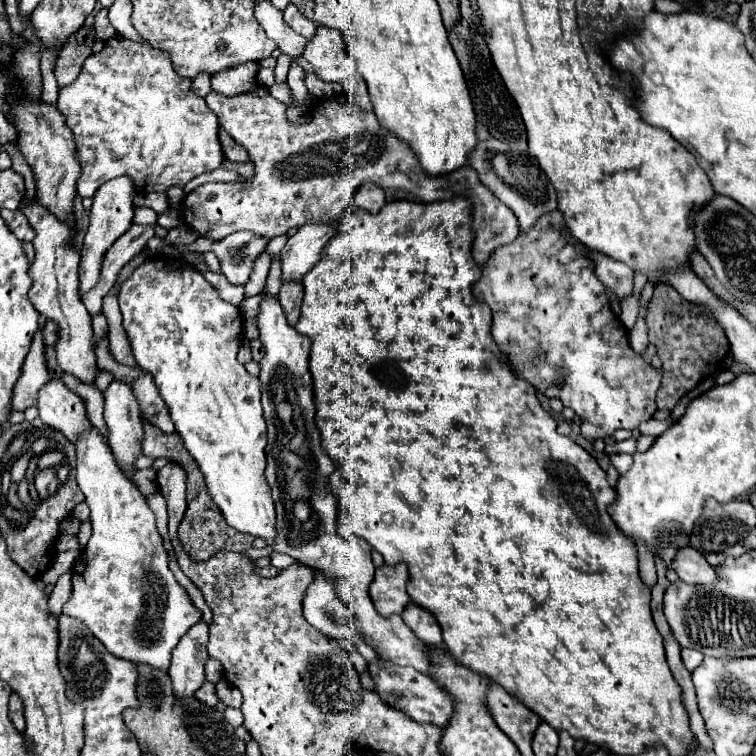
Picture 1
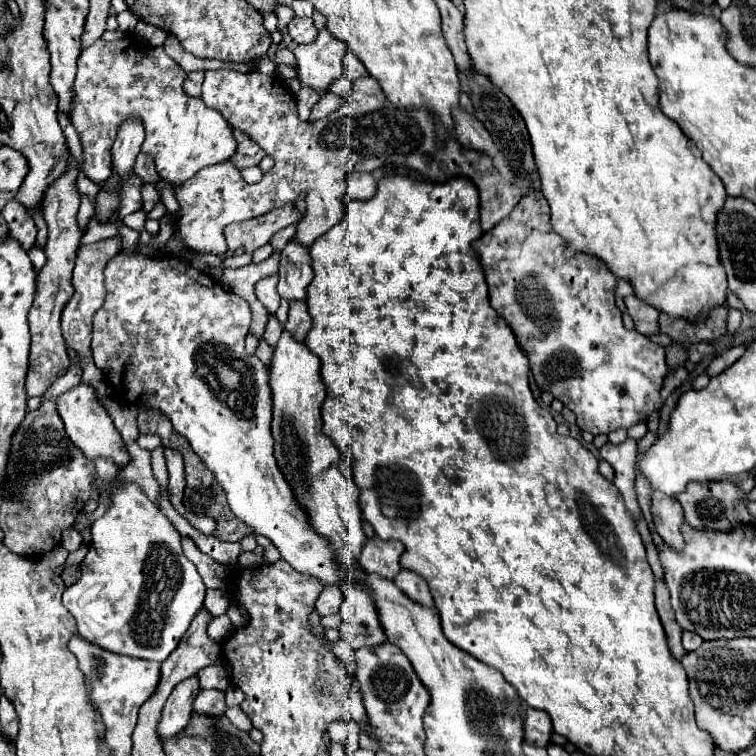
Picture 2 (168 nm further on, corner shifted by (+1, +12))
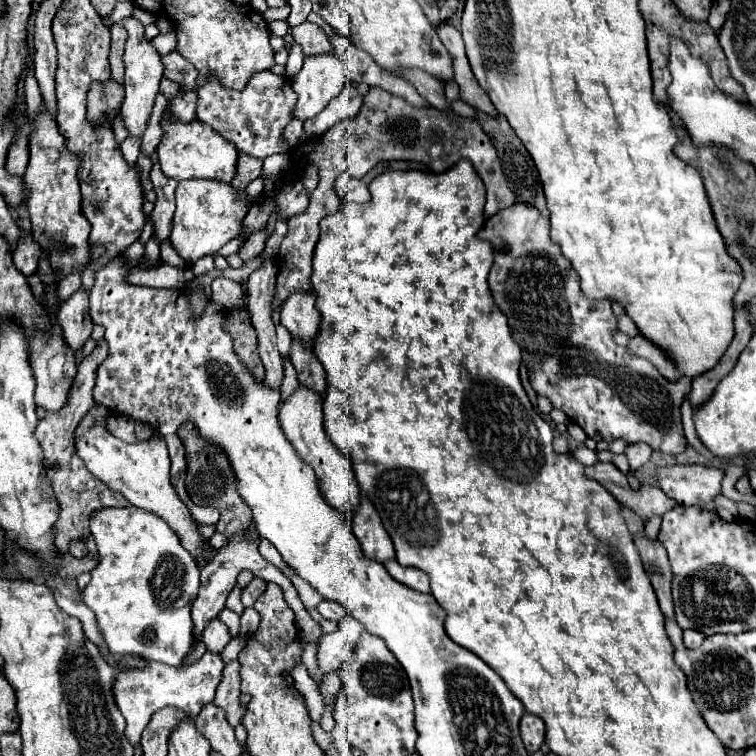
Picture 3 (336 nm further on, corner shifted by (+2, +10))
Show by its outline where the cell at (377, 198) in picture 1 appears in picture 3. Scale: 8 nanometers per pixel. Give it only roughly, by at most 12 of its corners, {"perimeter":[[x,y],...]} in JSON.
{"perimeter":[[340,174],[336,192],[352,202],[370,200],[368,186],[362,180]]}

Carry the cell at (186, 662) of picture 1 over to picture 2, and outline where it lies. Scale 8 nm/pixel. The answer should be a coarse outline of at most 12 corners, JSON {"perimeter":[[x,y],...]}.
{"perimeter":[[197,676],[177,684],[161,712],[161,742],[191,720],[201,688]]}

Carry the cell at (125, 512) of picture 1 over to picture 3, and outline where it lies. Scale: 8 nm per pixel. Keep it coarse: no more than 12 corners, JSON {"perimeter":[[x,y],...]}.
{"perimeter":[[150,510],[90,518],[112,656],[180,666],[200,566]]}

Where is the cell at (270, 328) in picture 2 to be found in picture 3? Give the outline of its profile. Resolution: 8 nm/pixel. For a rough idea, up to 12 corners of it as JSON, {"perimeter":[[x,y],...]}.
{"perimeter":[[282,356],[284,400],[298,388],[296,370],[290,358]]}

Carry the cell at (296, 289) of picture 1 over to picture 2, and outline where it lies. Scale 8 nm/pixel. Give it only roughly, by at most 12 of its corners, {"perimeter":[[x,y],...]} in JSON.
{"perimeter":[[289,302],[285,332],[301,344],[311,330],[305,302]]}

